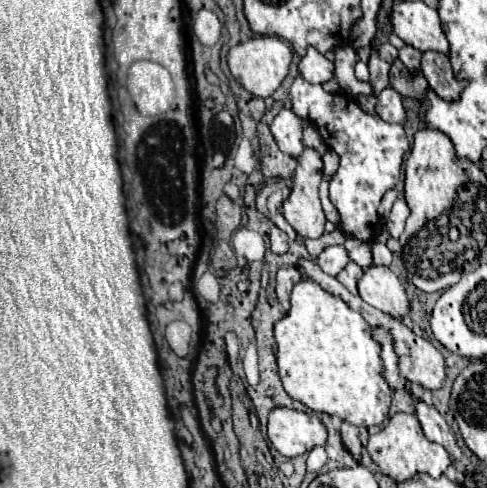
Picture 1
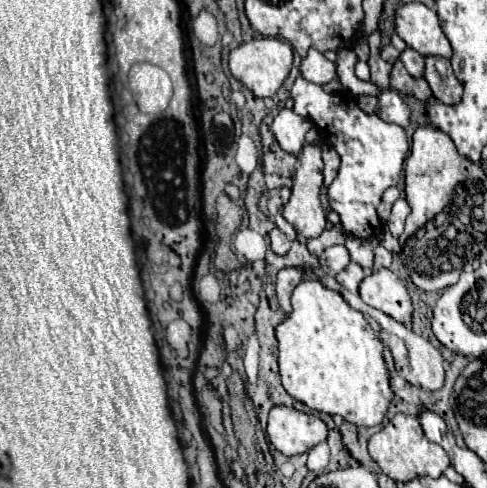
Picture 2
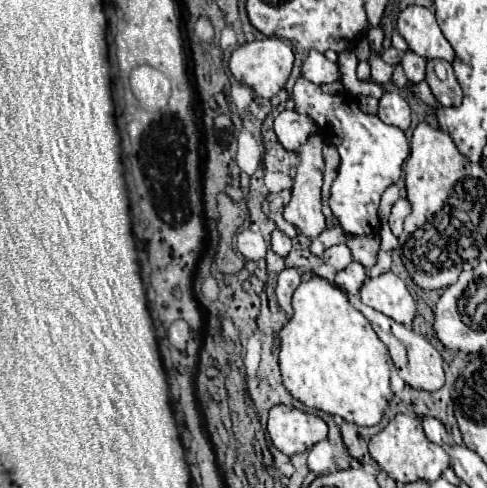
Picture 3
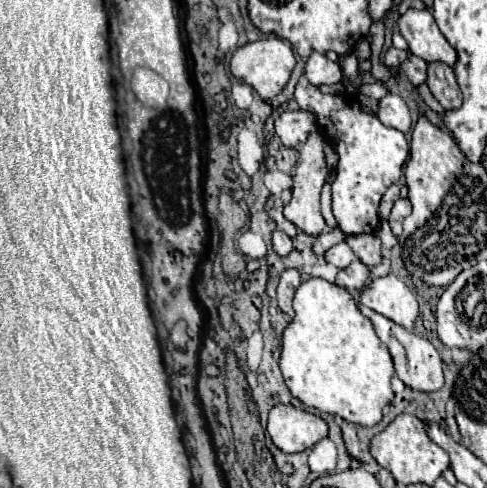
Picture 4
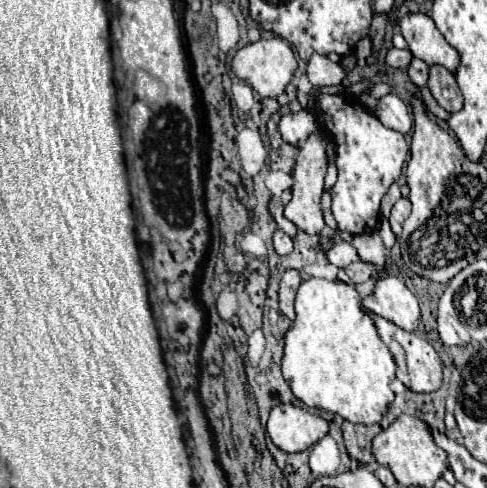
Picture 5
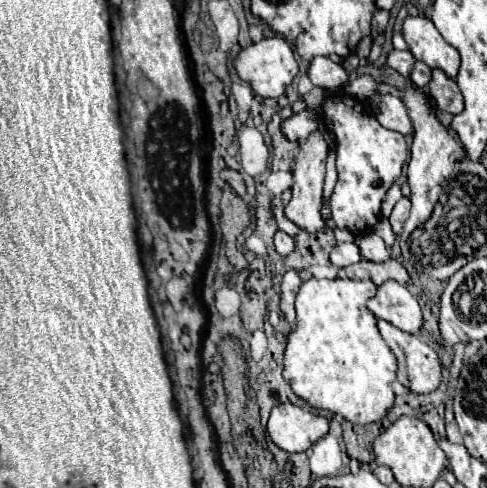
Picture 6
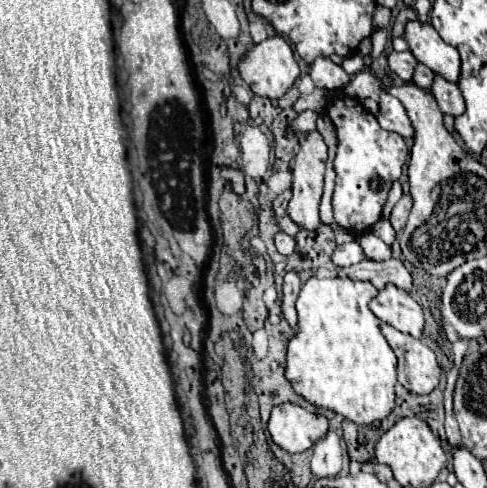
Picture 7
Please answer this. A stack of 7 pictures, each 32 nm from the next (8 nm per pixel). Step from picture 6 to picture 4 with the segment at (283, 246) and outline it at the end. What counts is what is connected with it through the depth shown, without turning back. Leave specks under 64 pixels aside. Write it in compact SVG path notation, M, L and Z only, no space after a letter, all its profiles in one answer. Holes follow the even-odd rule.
M276 230L272 234L272 244L274 244L274 252L278 256L288 256L292 252L292 240L288 234L284 234L282 230Z

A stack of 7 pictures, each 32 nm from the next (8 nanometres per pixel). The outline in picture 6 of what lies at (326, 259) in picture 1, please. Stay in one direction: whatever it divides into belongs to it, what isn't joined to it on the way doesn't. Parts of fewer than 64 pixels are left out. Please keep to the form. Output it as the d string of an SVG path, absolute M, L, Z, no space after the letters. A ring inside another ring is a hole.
M344 242L344 244L338 244L332 254L330 254L330 262L338 268L346 268L350 264L356 264L362 260L362 254L360 254L360 248L354 244L354 242Z

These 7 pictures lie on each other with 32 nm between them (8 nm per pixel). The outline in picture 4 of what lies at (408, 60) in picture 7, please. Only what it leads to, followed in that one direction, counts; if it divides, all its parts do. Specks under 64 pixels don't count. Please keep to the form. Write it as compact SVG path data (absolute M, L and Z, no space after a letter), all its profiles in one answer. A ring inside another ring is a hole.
M390 48L388 52L386 52L386 56L384 56L384 64L386 66L390 66L390 68L400 68L404 62L406 62L406 58L408 58L410 54L408 54L408 50L398 50L398 48Z

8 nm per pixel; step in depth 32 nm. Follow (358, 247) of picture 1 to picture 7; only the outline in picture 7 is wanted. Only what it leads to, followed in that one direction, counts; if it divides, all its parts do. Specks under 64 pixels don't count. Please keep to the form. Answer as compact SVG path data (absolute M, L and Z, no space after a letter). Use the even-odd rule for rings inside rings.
M370 232L364 234L364 236L360 236L358 242L360 242L360 246L364 248L366 258L370 258L370 260L388 260L388 258L392 256L390 246L384 244L380 238L376 238L376 236L370 234Z

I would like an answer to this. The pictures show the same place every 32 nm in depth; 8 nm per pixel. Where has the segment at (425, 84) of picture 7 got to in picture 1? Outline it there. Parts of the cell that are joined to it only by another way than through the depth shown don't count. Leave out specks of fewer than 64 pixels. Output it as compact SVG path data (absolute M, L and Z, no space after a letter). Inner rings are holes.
M404 46L404 48L400 50L400 56L398 56L398 58L404 62L404 66L408 68L410 74L414 74L414 76L420 74L420 60L422 60L422 54L416 52L416 48Z

